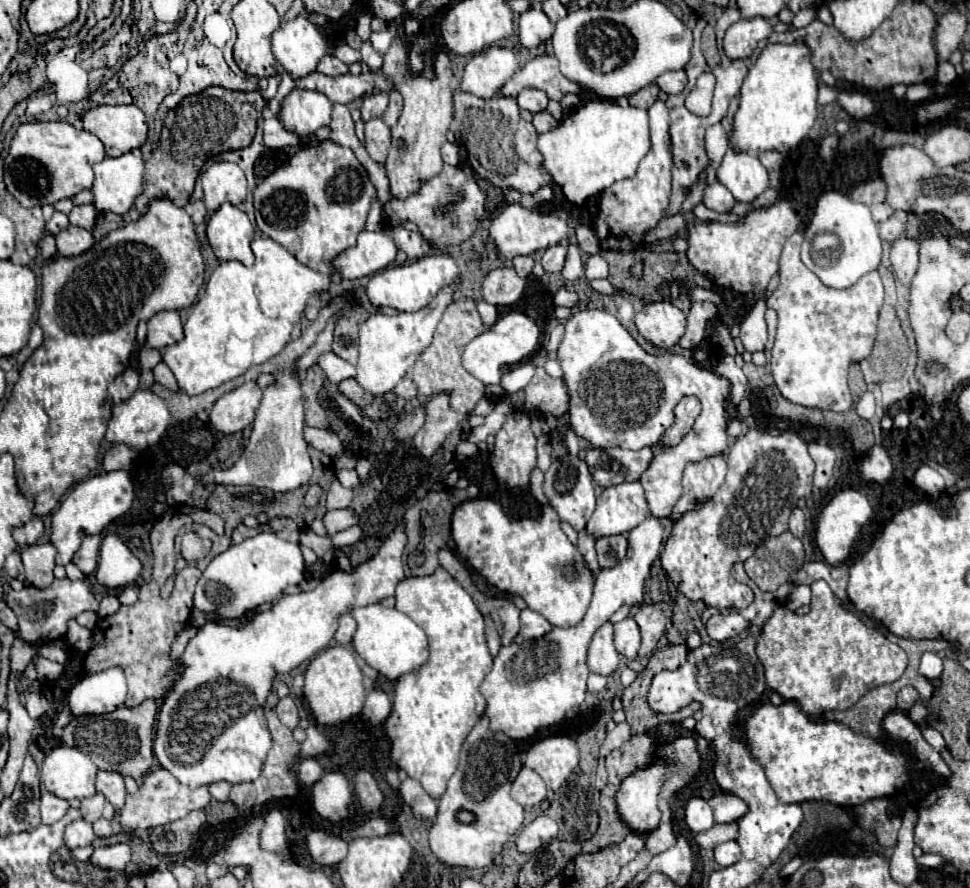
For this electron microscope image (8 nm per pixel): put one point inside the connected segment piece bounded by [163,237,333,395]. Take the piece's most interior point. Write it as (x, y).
(246, 315)

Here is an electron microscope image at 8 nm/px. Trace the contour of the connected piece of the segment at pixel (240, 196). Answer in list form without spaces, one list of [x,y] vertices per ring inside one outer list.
[[[219,161],[211,163],[203,175],[203,191],[205,191],[205,207],[215,211],[221,203],[229,201],[231,205],[239,205],[247,197],[247,179],[237,163]]]

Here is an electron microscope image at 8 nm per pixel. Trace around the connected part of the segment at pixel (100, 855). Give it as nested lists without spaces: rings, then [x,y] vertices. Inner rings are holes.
[[[125,843],[119,845],[109,845],[109,847],[99,847],[93,851],[93,855],[89,857],[89,861],[95,867],[101,869],[115,869],[115,871],[125,871],[125,865],[129,863],[131,857],[131,849]]]

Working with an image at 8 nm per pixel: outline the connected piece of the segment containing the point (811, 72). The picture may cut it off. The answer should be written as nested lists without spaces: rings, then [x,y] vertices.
[[[805,43],[767,45],[751,65],[739,93],[739,109],[733,115],[729,141],[741,153],[757,157],[763,151],[787,155],[811,131],[817,119],[817,79],[811,49]]]

